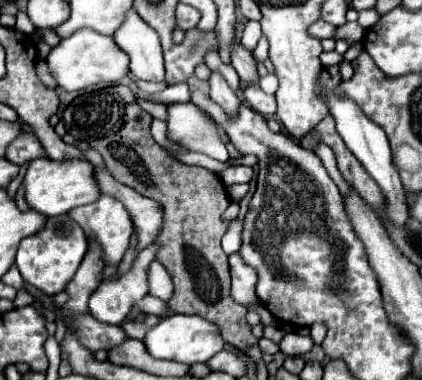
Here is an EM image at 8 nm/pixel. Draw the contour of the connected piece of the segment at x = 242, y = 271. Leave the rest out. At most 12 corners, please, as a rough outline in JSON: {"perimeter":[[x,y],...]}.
{"perimeter":[[230,255],[232,289],[236,303],[250,309],[258,303],[254,269]]}

